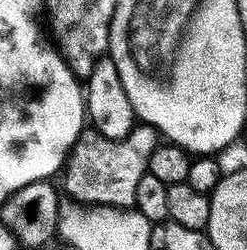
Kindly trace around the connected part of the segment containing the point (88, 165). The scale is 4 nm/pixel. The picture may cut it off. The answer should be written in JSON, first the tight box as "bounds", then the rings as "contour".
{"bounds":[62,125,158,209],"contour":[[[137,125],[133,127],[126,137],[121,139],[111,139],[95,131],[94,129],[85,129],[81,131],[79,142],[82,146],[79,148],[80,160],[71,167],[65,166],[62,171],[64,175],[65,192],[72,191],[71,198],[75,202],[85,205],[103,205],[106,207],[118,207],[121,209],[135,208],[135,193],[138,188],[138,181],[148,173],[148,162],[150,161],[150,153],[154,153],[154,149],[158,145],[158,132],[155,127],[147,125]]]}

